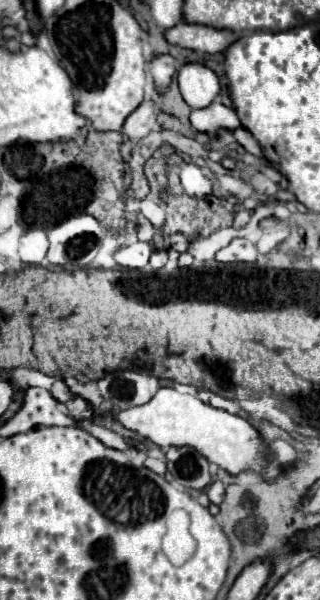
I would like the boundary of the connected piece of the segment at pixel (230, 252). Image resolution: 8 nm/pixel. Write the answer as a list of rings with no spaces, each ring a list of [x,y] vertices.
[[[235,238],[227,248],[221,248],[215,256],[219,262],[255,262],[257,248],[245,238]]]

